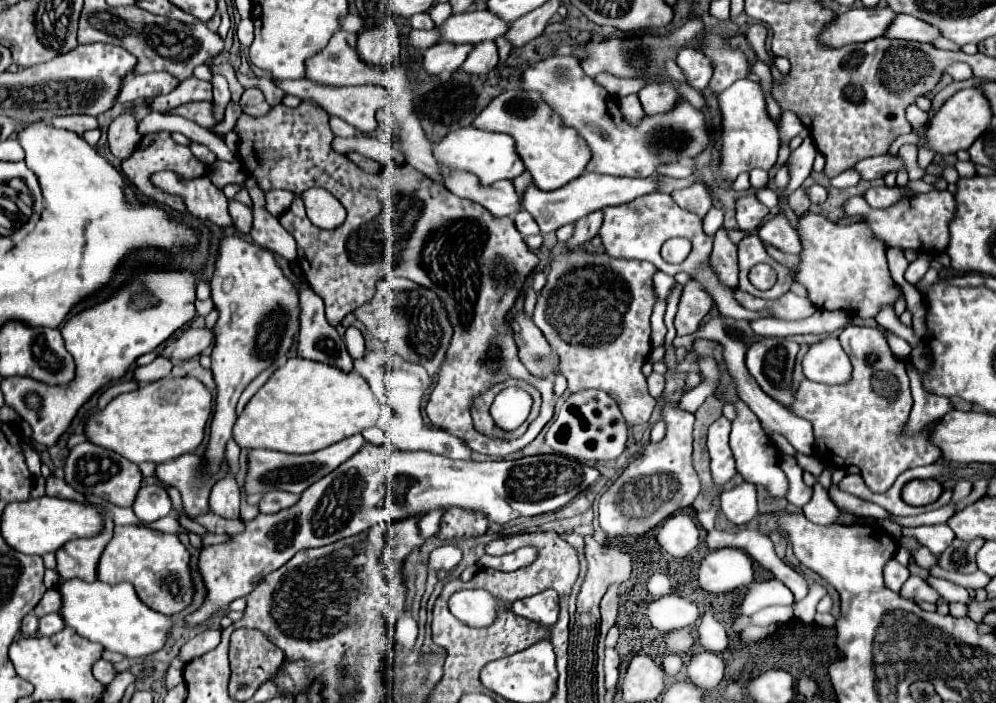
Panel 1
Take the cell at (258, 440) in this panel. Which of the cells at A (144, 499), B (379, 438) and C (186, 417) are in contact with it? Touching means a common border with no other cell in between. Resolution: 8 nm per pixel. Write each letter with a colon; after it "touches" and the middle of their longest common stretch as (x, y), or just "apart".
A: apart
B: touches (368, 428)
C: apart

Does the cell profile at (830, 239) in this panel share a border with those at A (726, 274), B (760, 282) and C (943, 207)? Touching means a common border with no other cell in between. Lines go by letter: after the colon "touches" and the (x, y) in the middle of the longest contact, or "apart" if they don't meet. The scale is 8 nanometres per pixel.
A: touches (738, 267)
B: touches (757, 287)
C: touches (874, 233)

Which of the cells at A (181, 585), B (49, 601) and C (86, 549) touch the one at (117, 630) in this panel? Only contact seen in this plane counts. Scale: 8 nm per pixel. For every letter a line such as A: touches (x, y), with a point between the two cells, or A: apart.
A: touches (137, 595)
B: touches (61, 599)
C: touches (81, 579)

